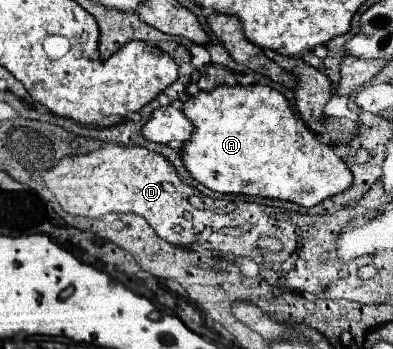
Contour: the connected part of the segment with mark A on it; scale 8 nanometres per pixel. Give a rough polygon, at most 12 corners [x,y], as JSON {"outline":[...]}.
{"outline":[[218,86],[182,112],[214,192],[316,206],[352,186],[280,90]]}

